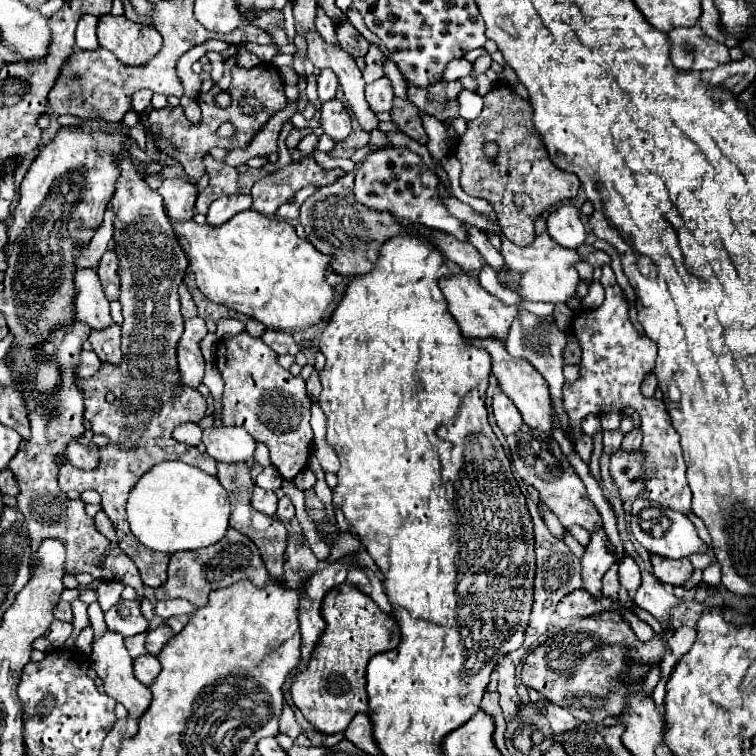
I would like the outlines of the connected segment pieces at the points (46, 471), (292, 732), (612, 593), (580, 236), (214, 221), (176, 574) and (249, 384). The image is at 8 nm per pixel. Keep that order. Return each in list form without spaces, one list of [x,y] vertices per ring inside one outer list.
[[[74,320],[70,326],[60,328],[56,332],[50,334],[50,338],[46,340],[46,344],[42,346],[44,354],[52,354],[58,358],[58,364],[62,368],[62,384],[56,390],[56,394],[48,400],[52,410],[48,414],[44,414],[44,406],[34,404],[32,400],[32,390],[26,388],[24,396],[26,396],[26,404],[28,404],[28,418],[30,418],[30,428],[32,434],[28,440],[24,440],[24,446],[20,446],[20,450],[16,452],[14,460],[10,460],[10,470],[18,480],[18,510],[26,516],[26,526],[28,526],[28,536],[32,540],[32,560],[30,564],[34,566],[38,562],[36,550],[38,544],[46,538],[56,538],[62,540],[62,544],[66,546],[66,560],[64,560],[64,572],[66,574],[80,574],[80,572],[88,572],[98,580],[112,580],[112,582],[120,582],[124,586],[132,586],[136,590],[136,600],[142,602],[144,600],[144,584],[138,576],[138,568],[134,568],[134,562],[108,538],[104,538],[96,528],[94,528],[94,520],[84,512],[84,502],[82,500],[68,500],[68,496],[58,488],[56,476],[58,476],[58,456],[64,456],[66,444],[70,444],[70,440],[84,436],[84,398],[82,392],[78,390],[78,386],[74,384],[74,366],[78,364],[78,356],[80,356],[80,348],[82,342],[88,340],[90,336],[90,328],[86,328],[86,324]]]
[[[284,704],[284,712],[280,716],[280,732],[288,734],[292,740],[296,740],[296,736],[302,734],[302,728],[294,718],[294,710],[288,704]]]
[[[616,564],[606,572],[606,576],[602,578],[602,590],[604,590],[604,596],[616,600],[618,596],[618,582],[616,582]]]
[[[564,204],[552,210],[546,224],[548,224],[548,234],[562,248],[578,248],[586,240],[586,228],[580,218],[580,210],[572,204]]]
[[[246,194],[222,196],[222,198],[218,198],[218,200],[214,200],[214,202],[210,204],[210,210],[208,210],[208,214],[206,214],[208,224],[220,226],[220,224],[224,224],[226,220],[230,220],[236,212],[248,210],[250,206],[252,206],[252,200],[250,200],[250,196],[246,196]]]
[[[228,528],[226,536],[208,548],[202,548],[198,552],[176,552],[174,556],[170,556],[168,580],[164,586],[156,588],[156,598],[158,600],[184,598],[192,602],[196,608],[204,608],[208,604],[208,594],[212,590],[230,586],[244,578],[252,580],[258,588],[268,584],[268,572],[258,554],[258,548],[244,534],[240,534],[234,528]]]
[[[242,332],[234,338],[220,340],[216,344],[216,366],[224,380],[224,396],[222,396],[222,424],[226,426],[244,426],[248,434],[256,442],[264,442],[270,450],[272,466],[280,472],[284,480],[292,480],[300,470],[308,466],[308,458],[312,452],[314,434],[310,428],[310,398],[306,392],[306,382],[302,376],[292,376],[290,370],[284,370],[276,362],[276,354],[260,340],[252,338],[248,332]]]

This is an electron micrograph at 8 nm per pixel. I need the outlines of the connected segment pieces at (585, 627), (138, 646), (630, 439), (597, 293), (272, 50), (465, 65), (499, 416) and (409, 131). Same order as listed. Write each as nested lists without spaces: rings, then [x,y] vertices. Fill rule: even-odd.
[[[602,612],[584,620],[574,620],[574,624],[568,624],[562,632],[550,636],[526,656],[522,666],[522,682],[524,686],[540,692],[542,698],[568,710],[580,722],[602,722],[606,716],[618,718],[628,694],[618,684],[620,676],[630,676],[636,662],[642,662],[642,672],[634,672],[634,676],[646,676],[650,666],[662,660],[670,636],[672,632],[664,632],[664,638],[654,636],[650,642],[640,642],[630,624],[622,620],[620,612]],[[630,656],[634,656],[634,664]]]
[[[140,632],[140,634],[132,636],[132,638],[126,638],[126,648],[128,648],[128,652],[130,652],[132,658],[136,658],[140,654],[146,654],[144,642],[146,642],[146,632]]]
[[[634,428],[632,432],[628,432],[622,440],[624,450],[638,450],[640,444],[642,444],[642,430],[640,428]]]
[[[600,282],[590,285],[587,295],[582,299],[582,304],[588,309],[598,308],[604,300],[604,288]]]
[[[244,44],[242,48],[254,52],[260,58],[260,62],[264,62],[264,64],[268,64],[272,60],[272,56],[276,56],[276,52],[280,50],[280,46],[276,46],[276,44],[266,44],[266,46],[262,46],[262,44]]]
[[[456,58],[446,66],[444,80],[460,80],[460,78],[468,76],[470,72],[472,72],[472,62],[468,62],[466,58]]]
[[[496,392],[492,408],[494,408],[496,424],[504,436],[518,432],[518,428],[522,426],[522,418],[520,418],[520,412],[518,412],[518,408],[514,408],[510,398],[506,398],[502,392]]]
[[[394,98],[394,108],[390,110],[390,114],[392,114],[392,122],[398,126],[400,132],[404,132],[406,136],[410,136],[422,146],[428,144],[428,136],[422,128],[420,114],[418,114],[418,108],[414,108],[414,104],[410,104],[408,100]]]

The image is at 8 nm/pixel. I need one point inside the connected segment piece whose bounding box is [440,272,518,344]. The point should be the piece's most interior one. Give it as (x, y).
(479, 315)

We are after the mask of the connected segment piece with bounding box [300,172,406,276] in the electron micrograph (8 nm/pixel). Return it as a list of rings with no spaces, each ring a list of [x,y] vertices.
[[[354,172],[346,174],[332,186],[318,188],[300,208],[300,224],[304,226],[308,240],[322,254],[330,254],[330,268],[342,276],[358,276],[374,268],[374,260],[384,240],[406,234],[406,230],[396,224],[390,212],[376,212],[358,204],[354,200]]]

